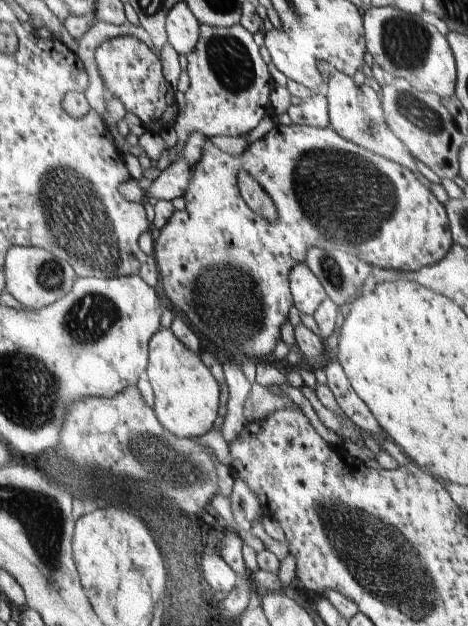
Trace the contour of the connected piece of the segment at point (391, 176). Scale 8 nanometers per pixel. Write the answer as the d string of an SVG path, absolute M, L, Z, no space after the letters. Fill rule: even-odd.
M277 121L275 126L263 138L256 140L249 144L247 148L239 155L230 155L221 151L210 141L210 138L204 137L202 145L202 153L194 167L194 179L190 182L189 190L185 195L187 201L186 210L176 211L170 218L170 221L161 230L155 232L154 241L154 255L157 258L159 269L161 270L161 279L163 281L163 289L166 296L170 299L171 303L183 311L187 318L191 321L192 325L203 333L206 337L210 337L214 343L228 347L228 356L232 359L242 361L245 358L252 358L256 362L272 361L272 351L276 347L276 343L282 337L282 325L286 320L290 319L292 306L294 305L293 293L291 290L290 272L296 264L302 262L306 263L305 257L308 249L313 247L321 248L336 248L346 249L356 257L362 258L373 264L376 271L381 268L385 270L399 270L400 272L415 272L420 268L425 268L431 263L436 264L445 255L446 252L452 247L450 239L450 232L448 230L448 221L444 213L445 206L436 200L436 197L430 190L416 177L414 174L403 165L394 163L388 158L375 154L346 138L343 138L332 125L328 127L316 127L300 125L292 122L291 124L283 124ZM266 167L280 167L284 169L284 177L276 179L272 187L266 187L266 191L272 195L272 199L276 202L279 209L279 218L272 223L262 216L259 216L249 205L246 203L244 196L238 189L238 181L236 180L236 173L238 171L246 170L254 179L262 183L262 175L266 171Z

